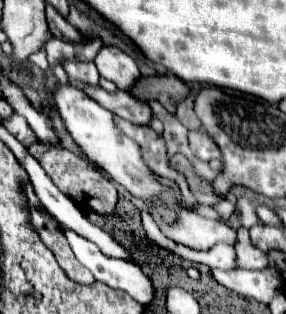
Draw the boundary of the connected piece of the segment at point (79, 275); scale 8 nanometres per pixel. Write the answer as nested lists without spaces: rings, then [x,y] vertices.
[[[27,185],[27,187],[25,187],[25,193],[27,193],[27,197],[29,197],[29,209],[31,209],[31,215],[33,215],[35,229],[38,233],[41,233],[43,243],[53,251],[57,263],[63,267],[63,271],[65,271],[73,281],[83,283],[83,285],[91,285],[91,283],[95,281],[95,277],[91,275],[91,271],[89,271],[87,267],[83,267],[83,265],[77,261],[77,257],[73,255],[73,251],[71,251],[71,247],[69,247],[69,243],[63,235],[63,232],[55,231],[55,229],[52,231],[44,229],[45,221],[43,221],[41,215],[39,215],[41,203],[39,203],[39,199],[37,199],[35,193],[33,193],[33,187]]]

